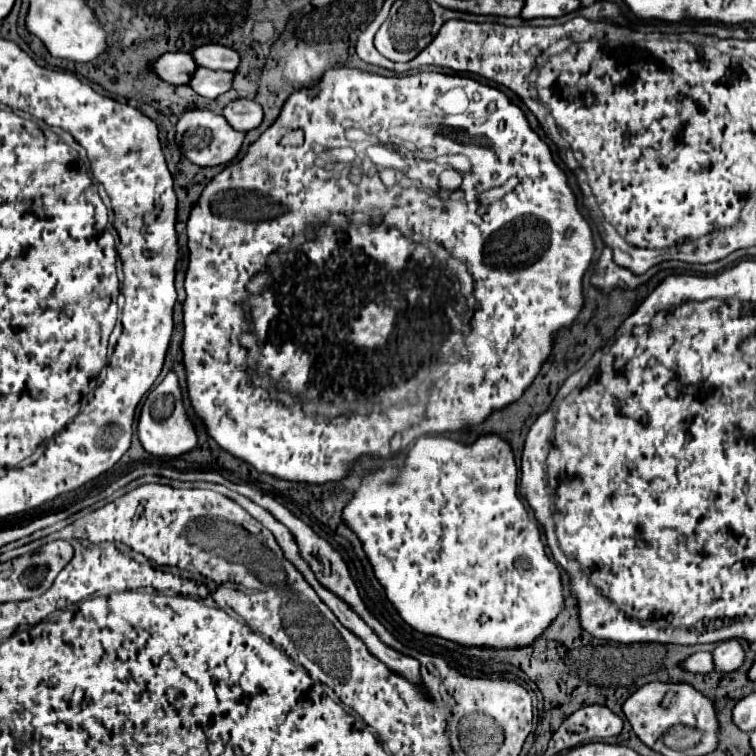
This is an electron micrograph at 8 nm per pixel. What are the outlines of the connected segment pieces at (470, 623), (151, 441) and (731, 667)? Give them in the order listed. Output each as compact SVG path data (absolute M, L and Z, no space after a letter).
M443 435L419 437L417 443L409 449L403 467L377 469L359 481L359 487L355 489L353 499L341 511L341 519L359 537L377 581L385 587L387 599L397 609L401 619L407 625L411 625L413 631L419 631L431 637L441 637L441 639L453 641L463 647L489 647L493 651L521 649L521 647L531 647L563 611L565 595L563 595L563 585L561 585L561 571L547 557L543 549L537 521L529 517L525 499L517 491L517 465L515 465L511 445L509 443L505 445L505 439L501 439L499 435L483 435L473 443L461 443L461 441L443 437Z
M169 371L167 377L153 391L147 393L147 399L141 407L137 431L145 451L157 457L177 457L177 455L189 453L197 445L197 429L195 429L195 423L185 413L179 377L175 371Z
M729 639L723 641L715 651L713 651L713 659L715 659L715 669L717 671L735 671L743 665L745 661L745 649L737 639Z

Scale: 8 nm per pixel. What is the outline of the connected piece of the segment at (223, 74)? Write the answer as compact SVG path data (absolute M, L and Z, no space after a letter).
M199 67L193 73L193 79L191 79L189 85L201 97L217 99L219 95L223 95L223 93L227 93L231 89L231 83L233 83L233 73L229 73L229 71L211 71L211 69Z

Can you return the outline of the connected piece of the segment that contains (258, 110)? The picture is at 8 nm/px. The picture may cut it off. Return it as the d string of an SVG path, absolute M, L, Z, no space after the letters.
M237 99L225 107L223 117L237 131L251 131L263 123L263 107L251 99Z

